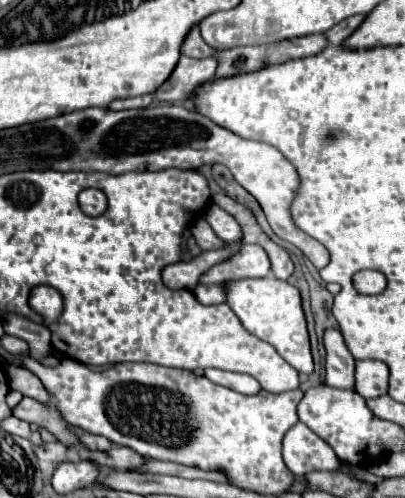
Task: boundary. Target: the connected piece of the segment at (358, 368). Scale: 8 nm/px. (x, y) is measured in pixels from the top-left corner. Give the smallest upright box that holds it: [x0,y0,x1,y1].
[355,360,389,399]

